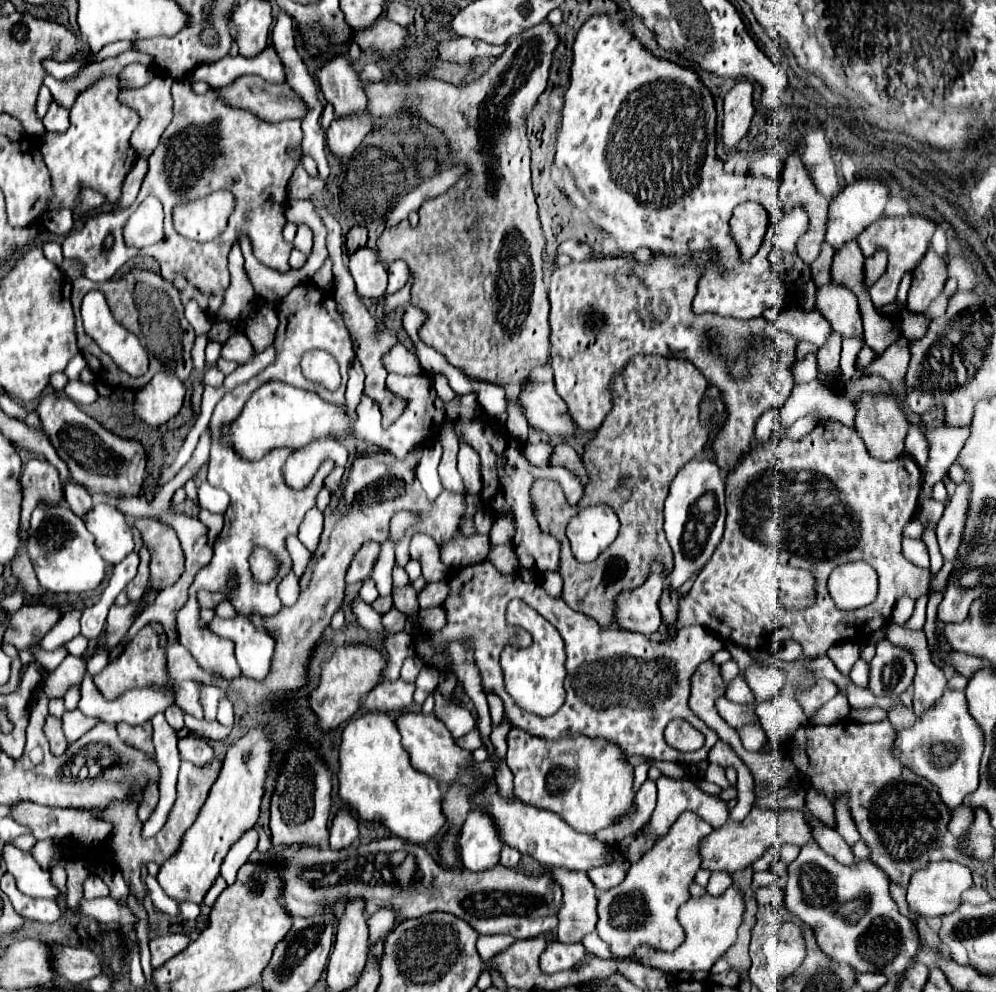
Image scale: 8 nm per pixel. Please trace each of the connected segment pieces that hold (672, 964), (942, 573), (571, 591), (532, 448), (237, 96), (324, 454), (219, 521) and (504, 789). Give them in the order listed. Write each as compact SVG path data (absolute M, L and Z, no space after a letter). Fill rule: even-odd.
M733 886L727 888L725 894L719 898L713 898L709 894L703 898L691 898L679 908L679 922L685 928L685 942L673 952L661 952L645 944L633 952L633 958L637 964L655 968L665 976L685 970L711 970L715 960L719 960L727 952L727 948L737 940L737 928L743 922L743 912L745 902L743 898L739 898L739 890L735 890Z
M945 562L945 564L943 564L943 568L941 568L933 578L931 578L929 592L943 592L945 582L947 582L947 578L949 578L949 574L951 574L951 568L953 568L951 562Z
M637 354L623 366L619 374L611 378L611 392L613 392L611 414L607 414L603 426L585 448L583 462L589 472L589 484L585 488L583 500L577 506L569 506L562 489L553 480L535 480L531 486L531 502L535 508L535 520L539 530L551 534L561 544L561 576L565 582L563 600L573 610L593 618L601 628L617 628L613 624L615 598L621 592L629 592L647 580L649 564L653 558L659 558L663 564L667 564L667 572L671 572L671 548L663 532L663 502L667 498L671 480L691 458L701 454L703 446L709 440L709 428L699 422L699 404L705 398L707 386L709 384L705 376L689 360ZM595 504L605 504L611 510L615 510L621 528L615 542L597 560L583 564L575 560L575 556L567 546L565 526L575 512Z
M527 441L522 448L522 452L531 464L547 466L547 464L549 464L549 458L551 458L551 454L553 454L553 448L546 442L532 444Z
M239 76L231 84L227 84L223 88L213 88L213 90L219 94L223 104L227 104L231 108L247 110L247 112L263 118L265 122L283 122L289 118L301 118L305 114L305 104L291 90L289 84L271 84L271 82L263 80L261 76Z
M311 442L311 446L299 448L287 462L285 462L285 478L289 486L295 486L301 490L311 482L315 470L319 468L319 462L323 458L333 458L337 466L347 466L351 452L341 442Z
M200 510L199 520L203 520L207 526L209 526L209 542L211 542L211 546L213 546L213 542L215 542L215 538L217 538L217 534L219 534L219 530L223 528L223 518L224 514L214 514L207 510Z
M505 760L499 763L495 770L495 782L503 796L513 796L513 774L507 768Z

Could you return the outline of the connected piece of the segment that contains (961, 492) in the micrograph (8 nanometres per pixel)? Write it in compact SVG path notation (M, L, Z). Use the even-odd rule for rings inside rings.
M967 482L957 486L957 492L953 494L953 498L949 500L949 504L945 506L945 512L937 524L937 542L939 542L939 550L941 556L945 560L955 560L957 558L957 548L961 544L961 536L963 536L963 524L965 524L965 516L967 516L967 494L971 490L967 490Z

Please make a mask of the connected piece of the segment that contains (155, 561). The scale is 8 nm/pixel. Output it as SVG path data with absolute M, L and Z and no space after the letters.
M135 518L133 526L141 532L141 538L151 552L149 588L167 588L175 584L185 566L185 556L175 530L155 518Z

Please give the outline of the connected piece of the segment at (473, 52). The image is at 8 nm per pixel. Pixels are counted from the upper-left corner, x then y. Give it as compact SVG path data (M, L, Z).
M459 38L459 40L447 40L439 44L439 58L451 60L457 64L469 64L473 58L479 56L501 56L505 52L507 44L487 44L483 40L471 40L471 38Z

